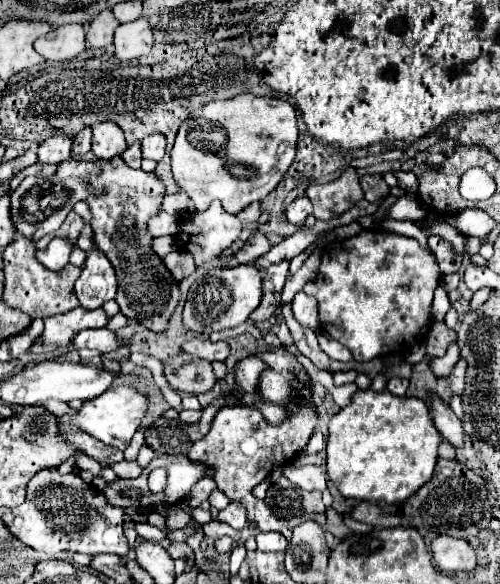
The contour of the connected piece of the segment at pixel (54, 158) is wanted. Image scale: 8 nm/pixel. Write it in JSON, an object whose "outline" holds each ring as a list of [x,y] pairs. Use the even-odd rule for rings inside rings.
{"outline":[[[66,135],[50,137],[38,147],[38,161],[44,165],[58,165],[72,157],[70,149],[72,149],[70,137],[66,137]]]}

